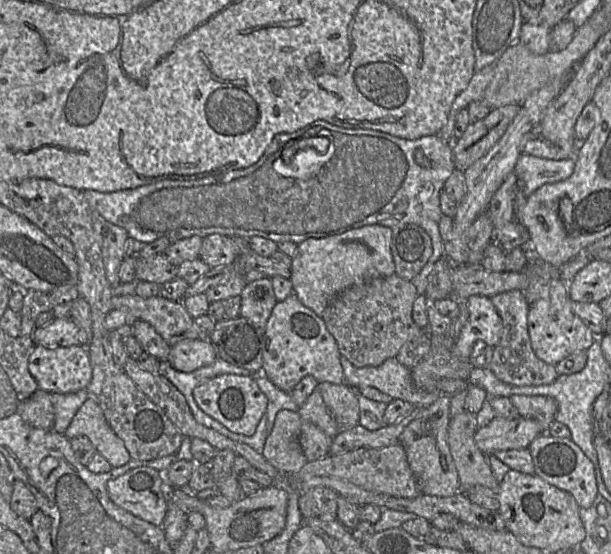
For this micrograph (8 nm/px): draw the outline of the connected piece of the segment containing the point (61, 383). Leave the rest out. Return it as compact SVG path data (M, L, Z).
M36 344L28 369L39 388L47 391L86 390L92 376L88 350L77 345L51 348Z

